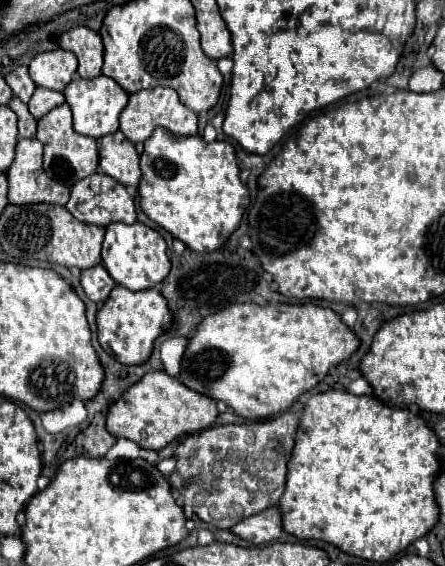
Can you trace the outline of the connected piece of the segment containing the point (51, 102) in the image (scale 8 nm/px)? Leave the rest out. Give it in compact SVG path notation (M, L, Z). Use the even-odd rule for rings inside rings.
M36 87L30 103L28 103L28 109L30 113L40 119L42 115L46 115L50 109L58 107L60 103L64 103L64 95L60 91L54 91L54 89L44 89L44 87Z

